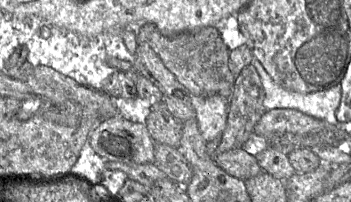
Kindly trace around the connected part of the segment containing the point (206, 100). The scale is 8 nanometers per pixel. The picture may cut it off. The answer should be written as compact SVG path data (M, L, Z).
M191 95L190 101L196 111L201 135L207 142L213 141L226 127L229 99L221 95Z

